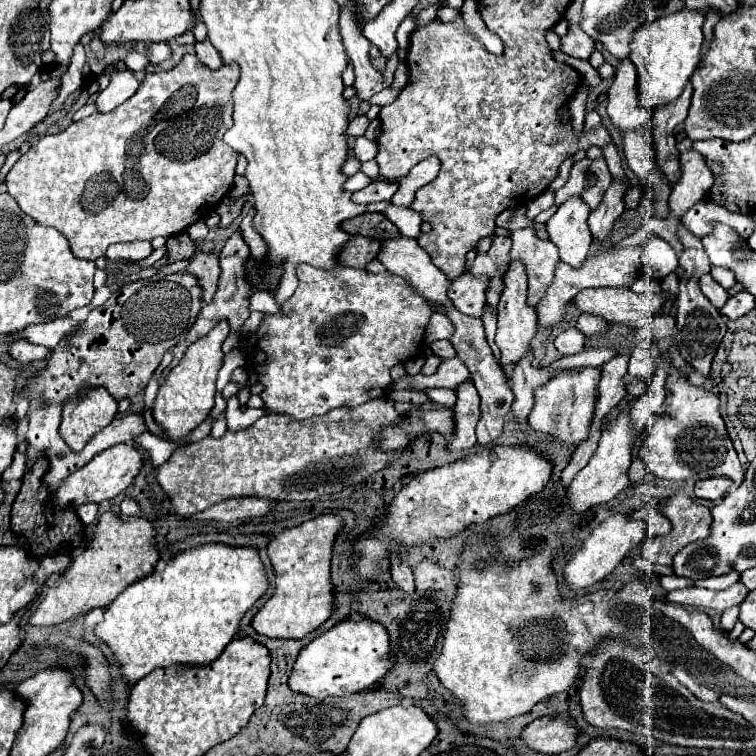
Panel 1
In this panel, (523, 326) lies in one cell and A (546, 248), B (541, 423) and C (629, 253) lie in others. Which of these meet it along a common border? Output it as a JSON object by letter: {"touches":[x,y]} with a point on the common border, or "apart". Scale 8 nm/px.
{"A":{"touches":[527,280]},"B":"apart","C":{"touches":[537,315]}}

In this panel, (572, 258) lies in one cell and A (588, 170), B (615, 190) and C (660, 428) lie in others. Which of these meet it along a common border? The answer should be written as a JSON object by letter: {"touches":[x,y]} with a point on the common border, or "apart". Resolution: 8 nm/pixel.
{"A":{"touches":[573,196]},"B":{"touches":[588,226]},"C":"apart"}

